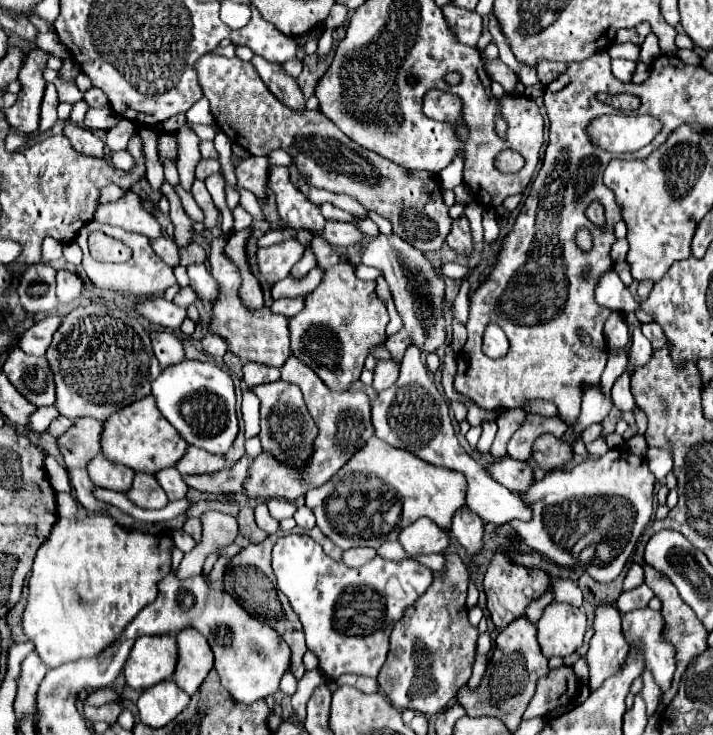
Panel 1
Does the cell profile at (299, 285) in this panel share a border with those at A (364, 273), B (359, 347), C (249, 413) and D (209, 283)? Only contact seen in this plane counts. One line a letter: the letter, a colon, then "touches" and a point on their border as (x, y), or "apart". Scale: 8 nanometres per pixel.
A: apart
B: touches (319, 282)
C: apart
D: apart

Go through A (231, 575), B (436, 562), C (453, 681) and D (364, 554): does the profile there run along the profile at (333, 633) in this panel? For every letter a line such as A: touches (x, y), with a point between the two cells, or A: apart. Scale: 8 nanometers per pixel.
A: touches (286, 595)
B: touches (423, 564)
C: touches (400, 619)
D: touches (356, 567)

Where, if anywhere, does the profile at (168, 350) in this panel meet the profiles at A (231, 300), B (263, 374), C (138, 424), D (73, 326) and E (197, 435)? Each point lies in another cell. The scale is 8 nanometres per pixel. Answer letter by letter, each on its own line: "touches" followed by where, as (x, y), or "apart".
A: apart
B: apart
C: apart
D: touches (154, 351)
E: touches (173, 364)

